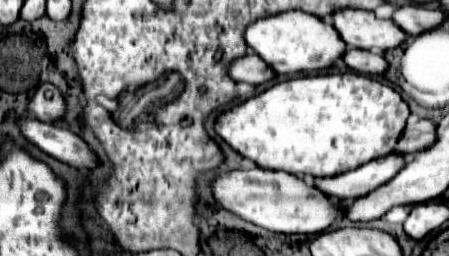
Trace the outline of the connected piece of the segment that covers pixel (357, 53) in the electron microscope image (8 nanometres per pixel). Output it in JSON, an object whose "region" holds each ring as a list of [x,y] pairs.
{"region":[[[348,48],[346,54],[342,56],[348,68],[360,74],[382,74],[386,70],[386,60],[382,56],[364,52],[364,50],[352,50]]]}

